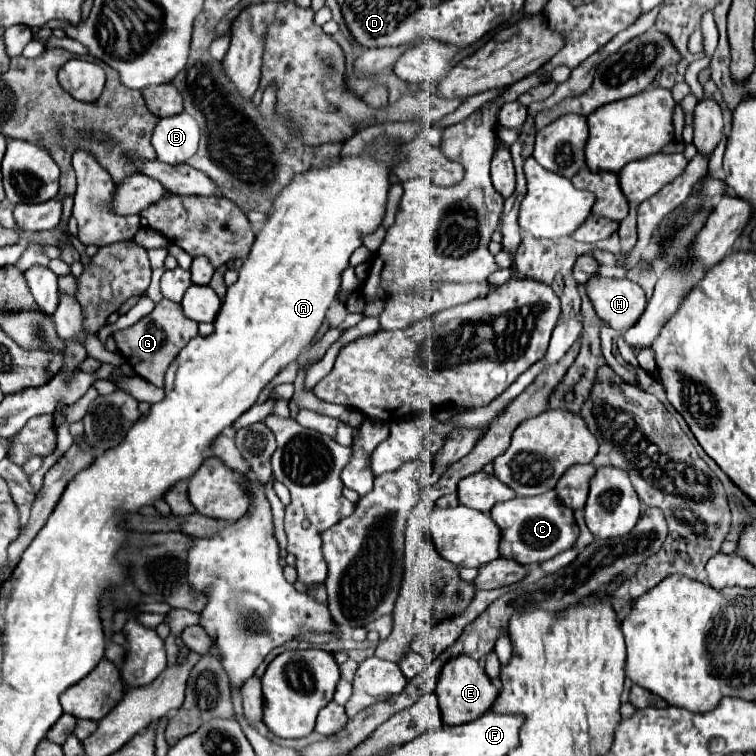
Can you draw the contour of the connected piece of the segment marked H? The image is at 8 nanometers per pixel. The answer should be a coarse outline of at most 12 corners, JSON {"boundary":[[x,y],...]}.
{"boundary":[[601,275],[589,281],[597,315],[631,329],[647,307],[637,283]]}

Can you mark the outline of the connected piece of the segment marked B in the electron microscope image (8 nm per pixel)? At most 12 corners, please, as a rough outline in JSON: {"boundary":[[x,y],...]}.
{"boundary":[[189,113],[163,117],[151,139],[157,159],[185,163],[199,145]]}

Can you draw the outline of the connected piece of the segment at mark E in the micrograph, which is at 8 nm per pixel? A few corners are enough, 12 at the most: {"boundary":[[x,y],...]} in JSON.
{"boundary":[[455,657],[437,683],[443,723],[489,711],[497,689],[481,661]]}

